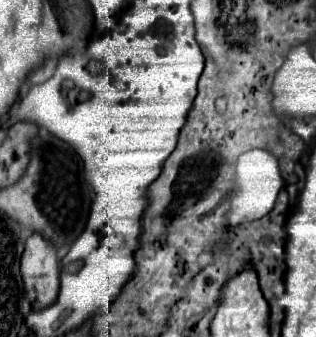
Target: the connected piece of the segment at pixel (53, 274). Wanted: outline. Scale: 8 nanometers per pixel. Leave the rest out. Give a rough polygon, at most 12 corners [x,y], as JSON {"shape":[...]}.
{"shape":[[30,235],[20,271],[34,309],[60,291],[56,249]]}

